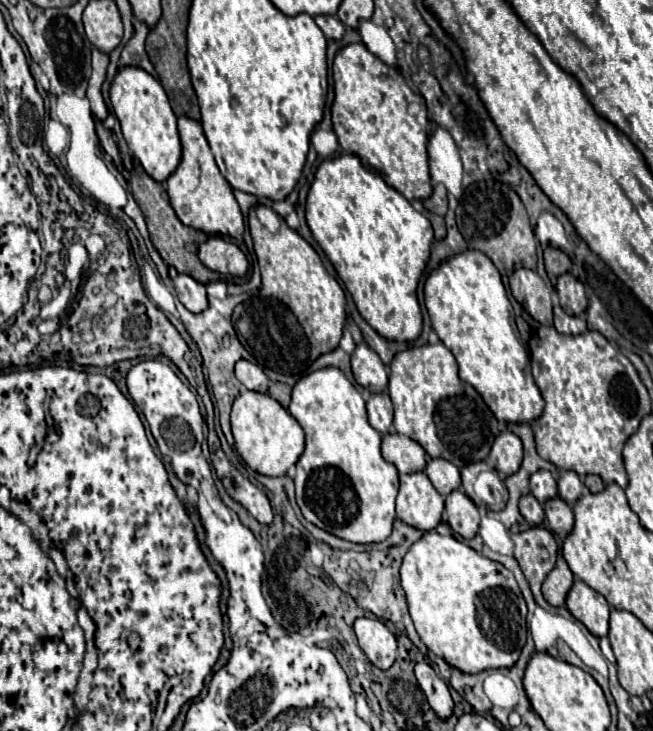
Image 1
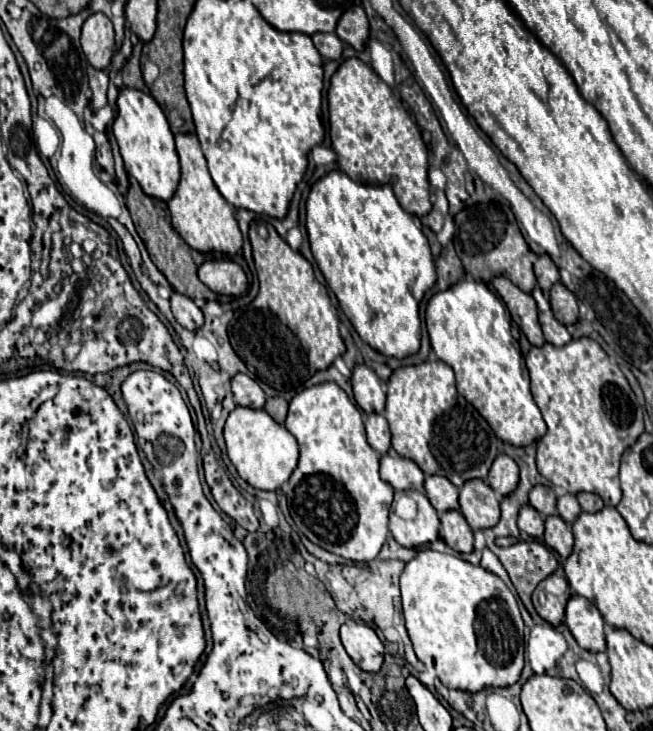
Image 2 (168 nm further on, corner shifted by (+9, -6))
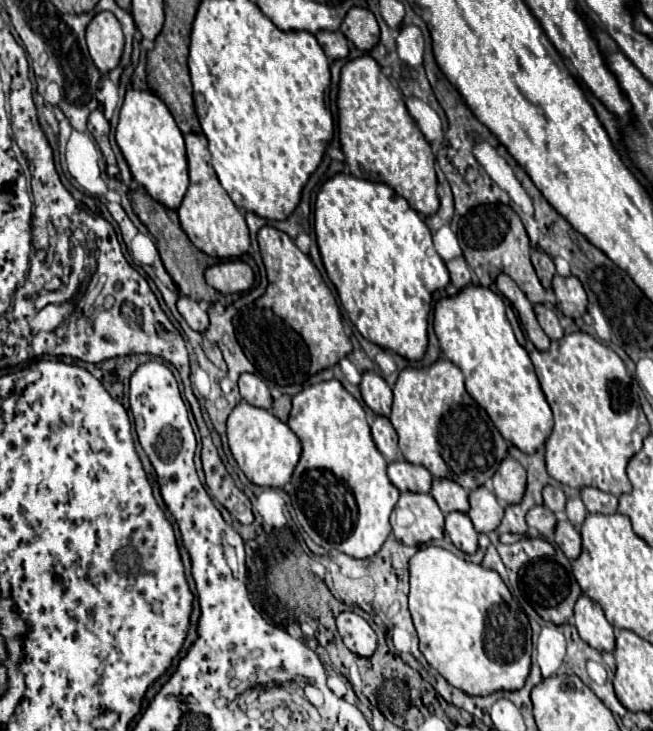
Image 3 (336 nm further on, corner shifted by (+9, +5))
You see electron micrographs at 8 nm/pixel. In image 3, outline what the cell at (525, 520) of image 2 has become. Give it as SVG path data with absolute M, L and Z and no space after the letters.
M535 506L535 508L531 508L529 514L527 514L527 524L529 524L529 528L537 530L543 538L553 540L557 518L555 518L555 514L553 514L549 508L545 508L545 506Z

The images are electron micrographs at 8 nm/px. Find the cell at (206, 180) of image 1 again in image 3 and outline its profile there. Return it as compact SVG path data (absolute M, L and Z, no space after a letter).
M187 134L185 144L187 144L191 184L189 184L189 190L187 190L183 202L177 210L181 226L183 226L185 234L189 236L189 240L207 256L223 258L223 260L239 258L251 246L249 228L245 224L245 218L237 210L237 206L233 204L233 200L223 192L223 188L217 180L217 174L211 166L211 154L207 148L207 138L203 134Z

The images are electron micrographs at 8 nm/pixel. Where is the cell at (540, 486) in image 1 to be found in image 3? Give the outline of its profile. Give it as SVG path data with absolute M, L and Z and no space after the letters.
M545 486L543 490L543 498L545 498L545 506L553 512L563 512L565 510L565 502L567 502L567 496L561 488L555 488L555 486Z

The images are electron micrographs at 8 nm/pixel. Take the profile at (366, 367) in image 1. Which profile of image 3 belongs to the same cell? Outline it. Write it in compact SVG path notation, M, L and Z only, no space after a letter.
M365 372L361 380L361 396L365 404L379 416L389 416L391 414L391 402L393 402L393 392L389 384L377 374L377 372Z

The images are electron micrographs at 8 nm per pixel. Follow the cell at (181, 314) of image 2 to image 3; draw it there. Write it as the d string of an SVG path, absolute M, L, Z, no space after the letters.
M181 296L179 302L177 302L177 308L179 308L181 316L187 320L187 324L195 332L205 332L209 328L209 316L195 300L191 300L187 296Z

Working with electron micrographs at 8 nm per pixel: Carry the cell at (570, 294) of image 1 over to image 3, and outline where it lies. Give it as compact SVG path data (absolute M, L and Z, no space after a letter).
M553 276L553 292L559 304L559 310L569 318L581 318L587 312L587 294L581 282L575 276Z

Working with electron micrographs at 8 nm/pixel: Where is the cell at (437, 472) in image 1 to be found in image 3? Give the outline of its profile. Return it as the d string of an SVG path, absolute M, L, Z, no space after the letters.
M433 480L433 488L431 488L431 496L435 498L435 502L439 504L443 514L449 512L467 512L469 508L469 492L463 490L459 484L455 484L453 480Z

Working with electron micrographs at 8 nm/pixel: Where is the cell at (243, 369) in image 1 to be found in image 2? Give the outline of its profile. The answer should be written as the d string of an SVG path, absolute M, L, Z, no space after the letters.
M237 373L231 379L231 391L233 391L237 405L251 407L251 409L263 409L265 393L259 387L258 382L245 373Z

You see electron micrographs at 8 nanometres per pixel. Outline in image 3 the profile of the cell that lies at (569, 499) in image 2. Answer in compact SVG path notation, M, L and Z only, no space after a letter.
M569 498L567 500L567 518L569 518L569 522L575 526L575 528L579 528L581 524L583 524L583 520L585 520L585 516L587 516L587 510L585 510L585 504L577 498L577 500L573 500L573 498Z

